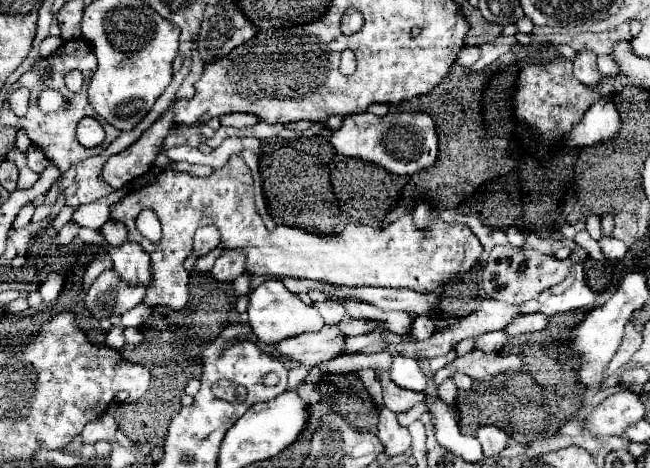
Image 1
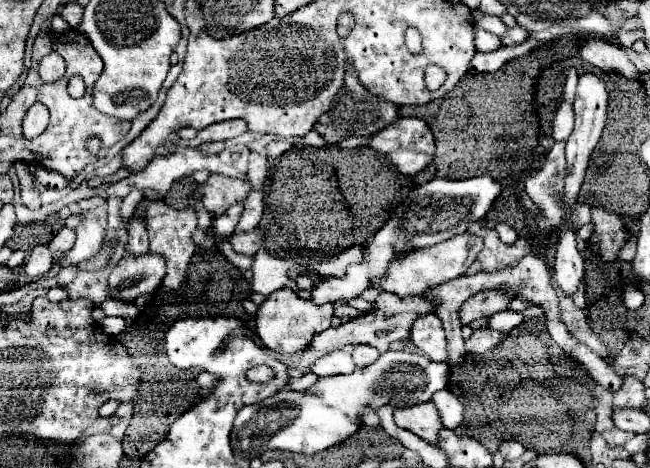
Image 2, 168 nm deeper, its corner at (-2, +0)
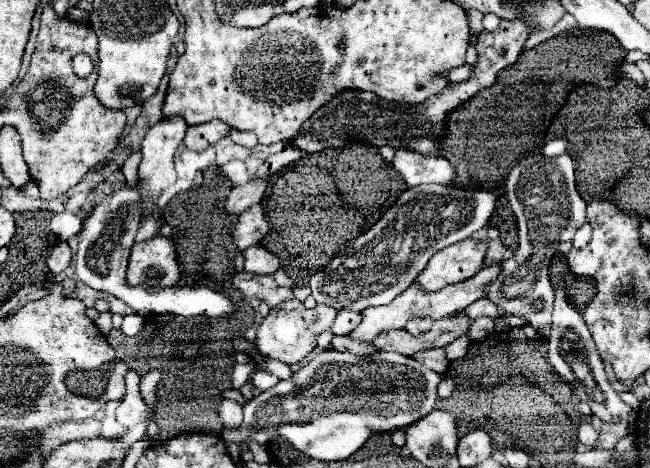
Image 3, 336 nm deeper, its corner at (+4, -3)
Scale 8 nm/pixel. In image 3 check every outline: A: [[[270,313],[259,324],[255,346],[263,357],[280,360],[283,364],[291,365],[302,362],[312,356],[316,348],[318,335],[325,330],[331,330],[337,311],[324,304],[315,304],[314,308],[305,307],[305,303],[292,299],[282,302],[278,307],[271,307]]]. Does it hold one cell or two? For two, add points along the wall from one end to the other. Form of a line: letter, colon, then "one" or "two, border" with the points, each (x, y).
A: one

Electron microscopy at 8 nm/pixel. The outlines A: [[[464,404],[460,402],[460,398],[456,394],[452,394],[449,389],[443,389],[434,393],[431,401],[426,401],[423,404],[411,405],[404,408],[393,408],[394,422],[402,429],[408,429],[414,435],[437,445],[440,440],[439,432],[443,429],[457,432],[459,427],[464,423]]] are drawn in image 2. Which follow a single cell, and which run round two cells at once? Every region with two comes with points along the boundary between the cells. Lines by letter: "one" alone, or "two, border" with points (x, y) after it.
A: two, border (431, 400), (438, 414), (443, 428)

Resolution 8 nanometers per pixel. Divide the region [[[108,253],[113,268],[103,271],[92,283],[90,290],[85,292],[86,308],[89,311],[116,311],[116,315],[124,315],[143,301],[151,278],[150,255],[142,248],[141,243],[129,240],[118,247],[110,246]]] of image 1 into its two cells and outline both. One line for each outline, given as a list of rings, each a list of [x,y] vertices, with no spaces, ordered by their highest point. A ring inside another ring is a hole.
[[[127,240],[118,247],[110,246],[108,253],[113,269],[120,274],[122,280],[133,285],[150,284],[150,255],[142,248],[141,243]]]
[[[111,268],[103,271],[85,292],[85,304],[89,311],[116,311],[116,315],[124,315],[142,303],[146,291],[146,285],[130,284]]]

